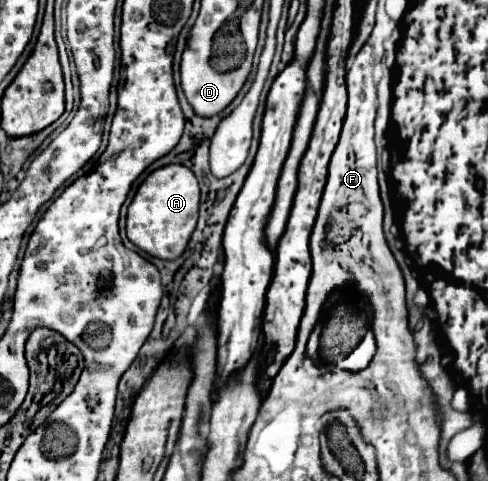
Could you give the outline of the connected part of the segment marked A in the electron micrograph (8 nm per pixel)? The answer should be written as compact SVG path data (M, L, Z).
M166 165L152 171L136 191L128 207L126 235L128 239L158 259L180 257L190 241L190 235L198 221L200 189L194 173L184 165Z

